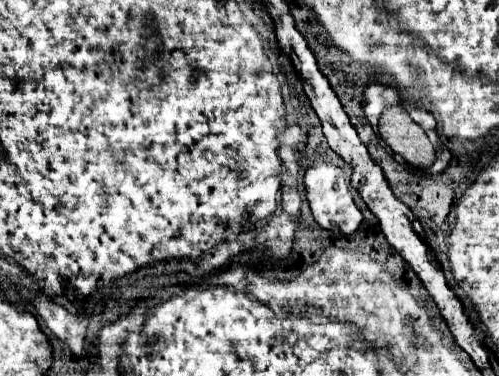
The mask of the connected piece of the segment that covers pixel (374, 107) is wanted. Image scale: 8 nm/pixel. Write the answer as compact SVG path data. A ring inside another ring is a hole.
M369 81L367 89L363 93L363 97L365 97L365 117L373 127L377 127L377 119L379 119L381 111L385 109L385 105L395 103L395 91L389 91L389 93L385 93L385 91L387 91L387 87L381 85L379 81Z

